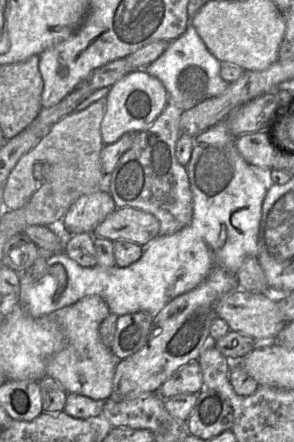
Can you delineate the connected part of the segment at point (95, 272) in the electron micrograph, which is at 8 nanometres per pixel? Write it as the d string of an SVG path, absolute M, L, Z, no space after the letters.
M225 120L219 121L213 126L209 127L205 131L201 132L193 138L192 154L188 164L186 165L190 188L193 198L193 214L190 223L181 230L171 235L158 235L149 244L144 247L142 256L133 264L127 267L118 267L116 265L103 268L103 267L82 267L74 260L72 260L65 252L54 253L48 259L48 272L42 278L36 279L31 275L31 268L20 275L20 289L19 289L19 304L26 310L26 312L33 318L40 318L47 316L54 311L61 310L65 307L71 306L86 296L98 295L103 298L111 313L121 316L129 313L135 313L139 311L146 311L156 316L166 304L177 296L191 291L197 287L208 275L213 266L222 266L233 273L237 273L239 267L247 257L256 257L259 225L262 215L262 203L266 195L269 182L267 180L267 172L270 169L252 167L247 163L240 155L236 148L236 136L229 130Z

